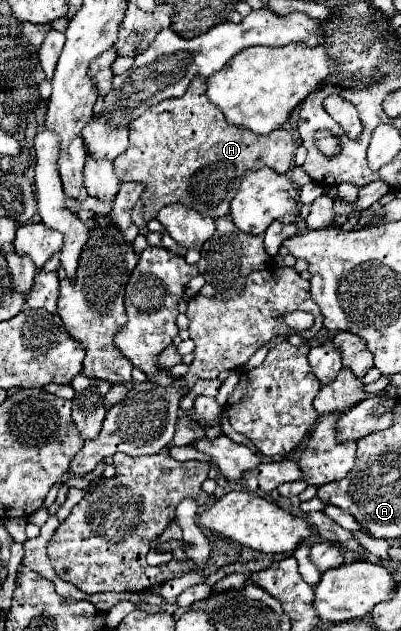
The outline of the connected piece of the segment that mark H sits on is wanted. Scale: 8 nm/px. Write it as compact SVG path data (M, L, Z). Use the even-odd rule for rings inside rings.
M195 76L181 98L167 98L159 104L153 104L151 108L147 108L145 114L129 124L129 146L115 158L113 164L121 182L141 182L147 186L133 208L133 222L139 228L145 228L147 222L153 220L163 206L175 202L185 204L211 218L229 214L229 202L239 188L243 172L269 166L279 174L287 174L293 160L293 150L295 144L287 130L279 128L267 136L259 136L247 128L229 124L225 114L205 96L205 80L201 76Z

